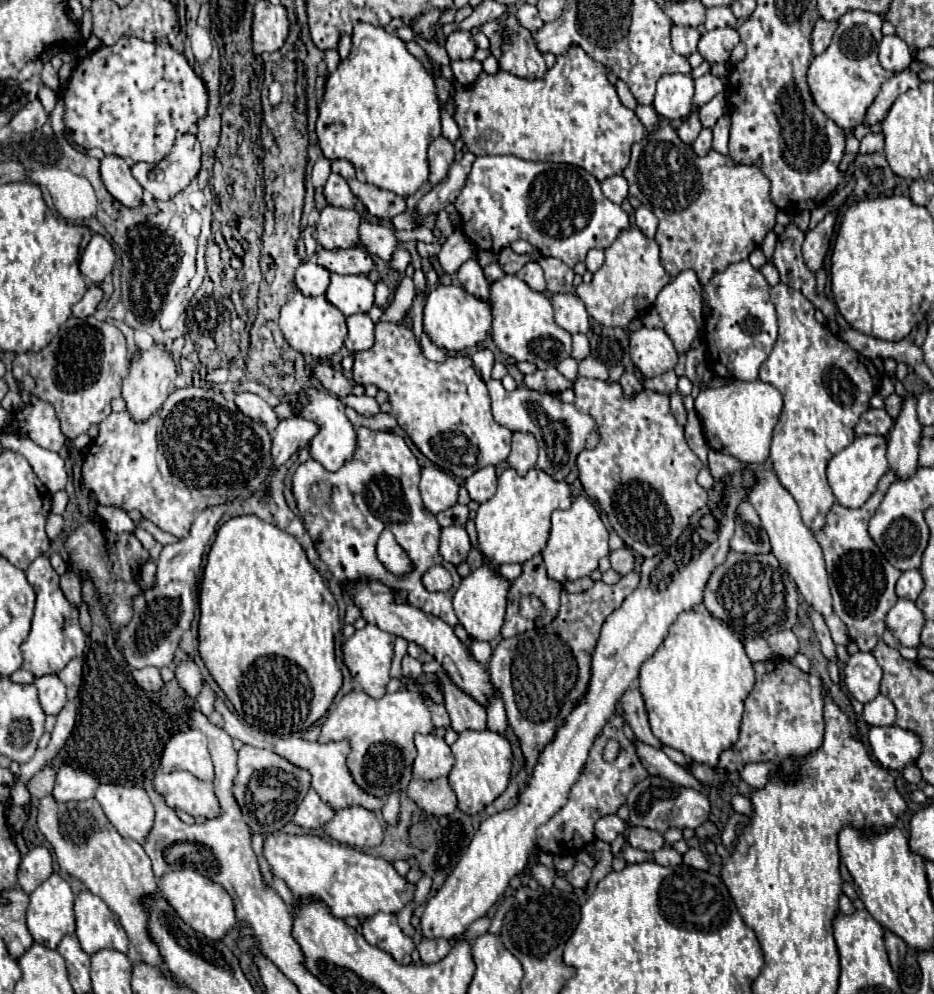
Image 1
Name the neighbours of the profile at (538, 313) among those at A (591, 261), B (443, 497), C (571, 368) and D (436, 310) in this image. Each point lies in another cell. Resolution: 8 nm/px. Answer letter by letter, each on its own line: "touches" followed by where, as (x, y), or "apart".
A: apart
B: apart
C: touches (563, 360)
D: touches (492, 315)

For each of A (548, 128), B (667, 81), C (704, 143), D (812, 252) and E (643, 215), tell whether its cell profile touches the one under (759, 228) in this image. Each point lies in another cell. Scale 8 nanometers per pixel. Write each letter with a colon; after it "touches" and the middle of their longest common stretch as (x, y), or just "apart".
A: touches (630, 152)
B: touches (664, 117)
C: touches (697, 154)
D: apart
E: touches (655, 215)

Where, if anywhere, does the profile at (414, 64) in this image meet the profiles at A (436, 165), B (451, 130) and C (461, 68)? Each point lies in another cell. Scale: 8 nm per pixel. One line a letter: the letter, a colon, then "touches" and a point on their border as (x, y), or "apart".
A: touches (427, 158)
B: touches (440, 121)
C: apart

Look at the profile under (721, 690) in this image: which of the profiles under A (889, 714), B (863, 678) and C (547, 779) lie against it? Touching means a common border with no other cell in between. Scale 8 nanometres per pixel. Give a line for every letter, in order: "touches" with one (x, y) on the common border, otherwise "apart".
A: apart
B: apart
C: touches (662, 641)

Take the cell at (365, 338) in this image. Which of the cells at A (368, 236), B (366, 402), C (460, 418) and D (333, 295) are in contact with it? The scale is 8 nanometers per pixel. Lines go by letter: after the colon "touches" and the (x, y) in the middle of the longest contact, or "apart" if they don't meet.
A: apart
B: apart
C: touches (373, 342)
D: touches (356, 313)

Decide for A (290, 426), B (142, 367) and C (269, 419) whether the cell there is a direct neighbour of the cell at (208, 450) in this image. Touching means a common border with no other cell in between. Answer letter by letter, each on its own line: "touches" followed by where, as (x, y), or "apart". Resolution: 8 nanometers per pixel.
A: touches (270, 451)
B: touches (153, 414)
C: touches (250, 417)

